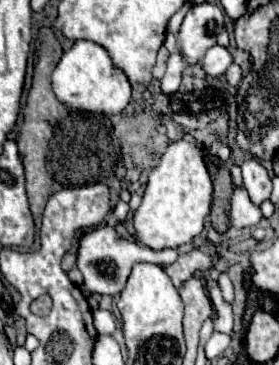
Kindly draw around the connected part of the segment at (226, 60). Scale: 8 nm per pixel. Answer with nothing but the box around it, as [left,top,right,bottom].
[200,46,232,76]

